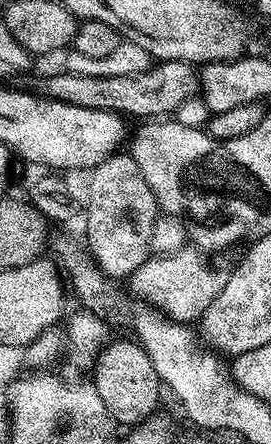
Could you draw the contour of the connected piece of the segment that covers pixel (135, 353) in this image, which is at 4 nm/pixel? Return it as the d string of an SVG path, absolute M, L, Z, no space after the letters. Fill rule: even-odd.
M130 339L122 345L106 344L105 348L97 354L91 380L97 386L99 399L107 407L107 411L113 416L114 421L121 427L136 427L142 421L154 416L157 405L157 393L153 385L157 372L151 363L151 359L145 353L136 340ZM125 377L141 377L142 385L137 386L135 382L125 382ZM114 381L114 385L109 385Z

